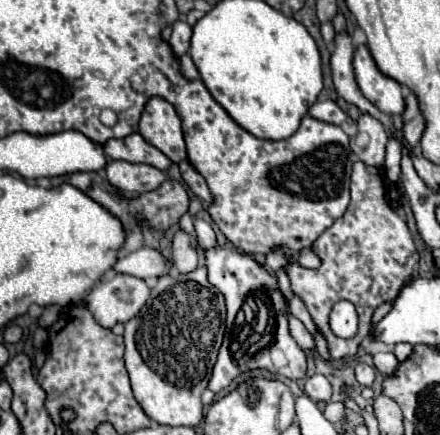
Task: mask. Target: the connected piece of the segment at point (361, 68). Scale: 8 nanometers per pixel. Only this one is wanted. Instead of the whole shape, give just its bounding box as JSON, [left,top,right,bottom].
[353,46,405,114]

